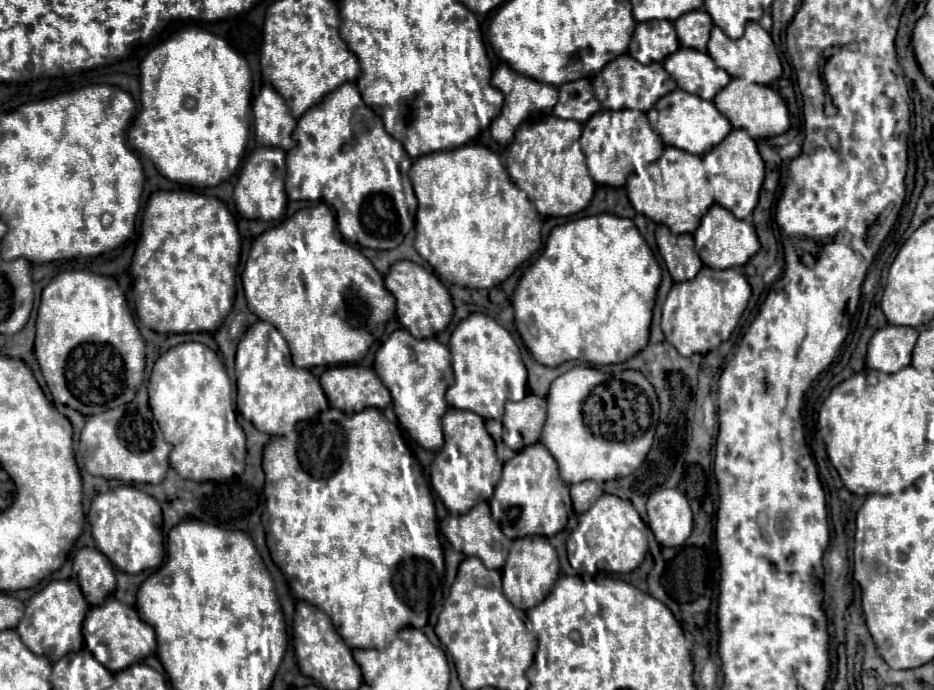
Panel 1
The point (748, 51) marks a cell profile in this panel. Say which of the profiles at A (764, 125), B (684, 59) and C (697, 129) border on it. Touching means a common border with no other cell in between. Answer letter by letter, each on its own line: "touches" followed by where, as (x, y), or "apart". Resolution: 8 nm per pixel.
A: touches (752, 82)
B: touches (717, 64)
C: apart

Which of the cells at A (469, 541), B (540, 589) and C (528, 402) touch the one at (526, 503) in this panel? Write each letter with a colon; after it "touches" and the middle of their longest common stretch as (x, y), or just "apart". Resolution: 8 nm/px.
A: touches (497, 523)
B: touches (531, 535)
C: touches (528, 446)

